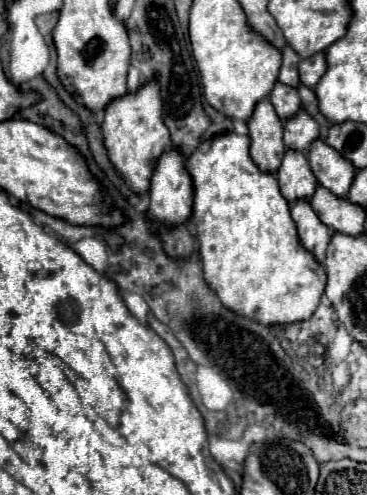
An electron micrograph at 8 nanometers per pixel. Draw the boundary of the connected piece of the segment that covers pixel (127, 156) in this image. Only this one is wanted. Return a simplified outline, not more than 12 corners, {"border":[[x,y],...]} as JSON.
{"border":[[157,81],[105,109],[103,145],[137,195],[171,147]]}

